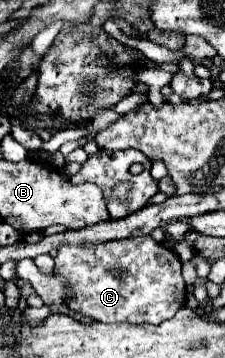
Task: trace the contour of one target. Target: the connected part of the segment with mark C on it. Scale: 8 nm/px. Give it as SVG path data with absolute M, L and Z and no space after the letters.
M150 235L136 239L116 239L108 243L84 243L84 245L62 245L58 249L58 261L54 273L62 275L72 289L74 297L68 299L68 309L82 313L90 319L104 323L152 323L160 325L172 319L178 309L186 305L186 283L182 279L182 263L178 255L156 243Z

